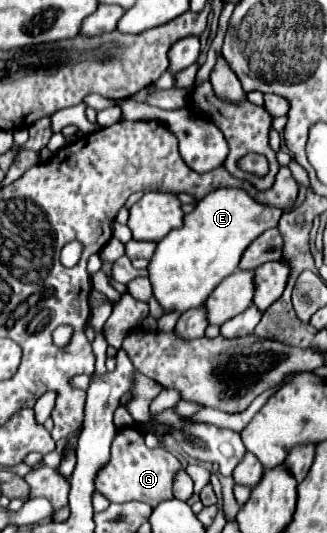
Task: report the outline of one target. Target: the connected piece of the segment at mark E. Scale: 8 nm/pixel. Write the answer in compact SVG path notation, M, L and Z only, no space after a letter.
M218 188L202 198L196 208L184 216L184 224L174 228L162 242L148 264L152 296L164 312L186 312L198 308L210 292L238 268L246 246L264 230L274 228L282 216L280 208L254 202L244 190Z

